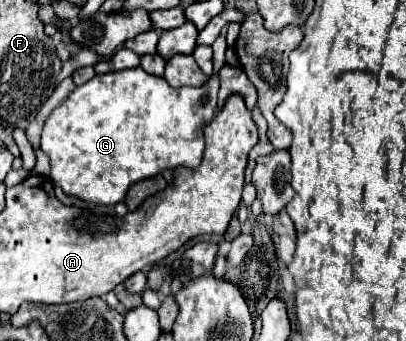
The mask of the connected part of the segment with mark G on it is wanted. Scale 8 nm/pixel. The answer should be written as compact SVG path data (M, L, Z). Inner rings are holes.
M139 67L137 69L125 69L125 71L113 71L113 73L103 73L103 75L95 75L93 79L89 79L85 85L81 87L75 87L69 97L51 111L51 115L47 117L45 125L43 125L43 133L41 133L41 151L45 151L45 155L49 157L49 163L51 163L51 181L55 187L61 187L65 195L69 197L77 197L81 201L87 201L87 203L93 203L93 205L115 205L119 201L125 199L125 193L129 189L129 185L137 183L137 181L143 181L143 179L149 179L153 175L159 175L163 173L165 169L175 169L179 165L185 165L185 167L197 167L201 163L201 157L203 157L203 135L201 135L201 127L205 123L211 121L211 117L217 113L217 91L219 91L219 77L209 77L209 81L203 85L203 87L169 87L169 83L165 83L163 77L155 77L155 75L149 75L145 71L141 71Z

